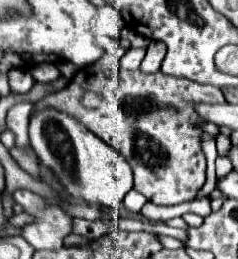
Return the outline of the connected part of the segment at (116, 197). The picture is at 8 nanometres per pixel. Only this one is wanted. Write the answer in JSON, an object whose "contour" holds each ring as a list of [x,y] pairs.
{"contour":[[[53,106],[35,110],[29,120],[29,140],[39,160],[59,176],[71,198],[123,212],[123,198],[133,188],[131,168],[123,156],[113,152],[101,138],[93,136],[77,118]]]}

